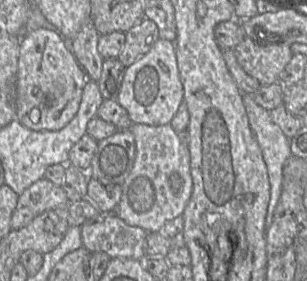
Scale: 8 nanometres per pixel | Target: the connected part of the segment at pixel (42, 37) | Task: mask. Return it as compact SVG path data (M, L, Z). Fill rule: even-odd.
M38 28L22 38L17 69L16 119L34 131L58 131L76 115L86 74L59 32Z

